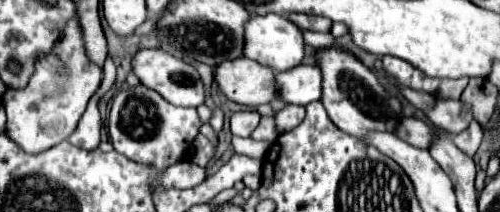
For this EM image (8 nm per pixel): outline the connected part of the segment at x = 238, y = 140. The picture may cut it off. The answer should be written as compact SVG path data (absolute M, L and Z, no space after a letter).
M232 137L232 145L234 145L234 151L240 153L240 155L248 155L248 157L254 157L254 159L262 159L268 151L268 143L258 143L254 139L242 139L242 137Z

